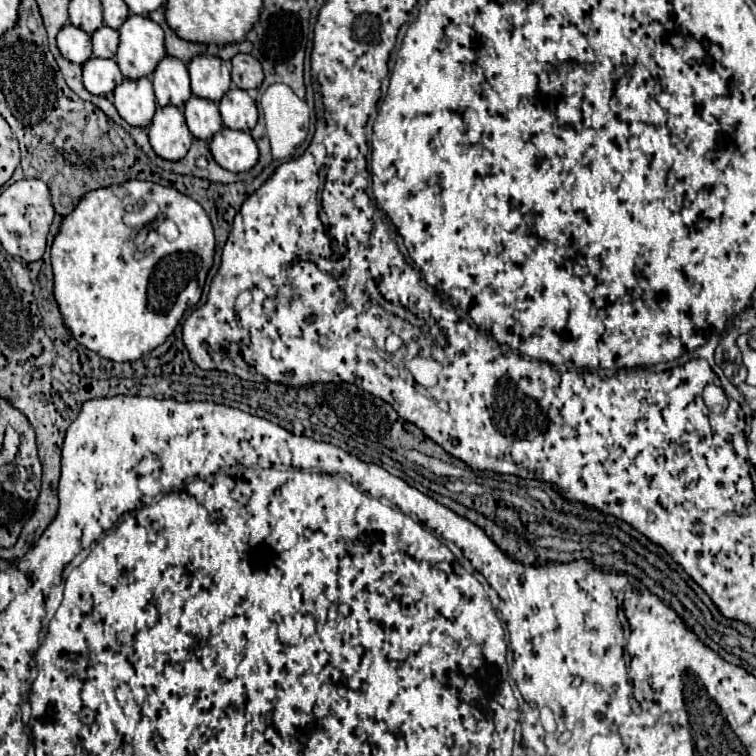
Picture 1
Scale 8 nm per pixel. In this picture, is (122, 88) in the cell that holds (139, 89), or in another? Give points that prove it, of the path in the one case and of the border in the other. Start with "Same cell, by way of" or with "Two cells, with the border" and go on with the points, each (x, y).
Same cell, by way of (134, 94)

